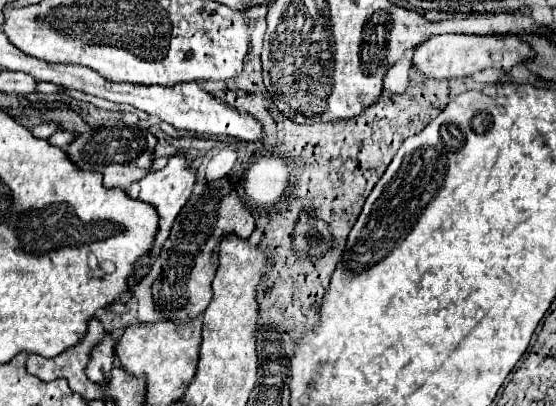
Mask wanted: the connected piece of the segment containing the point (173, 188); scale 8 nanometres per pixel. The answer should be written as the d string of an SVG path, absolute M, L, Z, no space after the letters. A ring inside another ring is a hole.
M173 156L173 158L169 158L169 162L167 162L167 166L165 166L163 170L153 172L153 174L147 174L147 176L141 180L139 200L145 202L145 204L151 204L151 206L157 210L157 214L159 214L159 230L157 230L157 236L155 236L155 240L153 240L153 246L151 246L149 254L137 260L137 266L135 266L133 274L127 278L127 286L129 286L129 292L127 292L127 294L129 294L129 298L135 294L137 284L149 274L149 270L151 270L155 258L159 256L159 250L161 250L163 242L165 242L167 236L169 236L169 230L171 230L171 224L173 224L175 216L179 214L179 210L183 208L183 204L185 204L185 202L189 200L189 196L191 196L193 184L195 184L195 172L189 170L189 162L187 162L183 156Z

